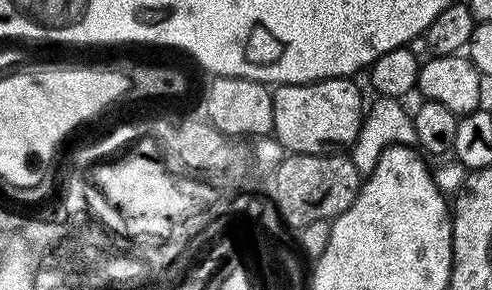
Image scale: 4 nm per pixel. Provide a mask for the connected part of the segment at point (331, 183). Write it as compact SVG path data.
M346 153L325 155L287 154L279 167L273 168L274 191L272 198L287 228L301 229L312 221L335 220L356 201L364 182L356 165Z

